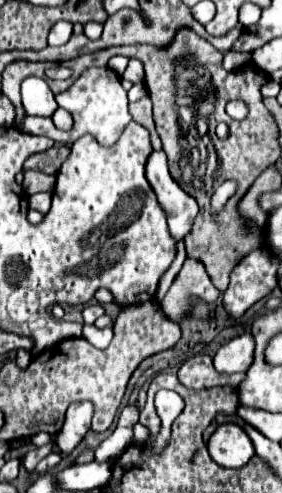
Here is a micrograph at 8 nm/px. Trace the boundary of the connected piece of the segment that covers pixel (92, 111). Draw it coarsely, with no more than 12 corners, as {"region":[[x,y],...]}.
{"region":[[88,68],[58,106],[74,118],[58,130],[26,116],[22,130],[72,144],[92,134],[112,146],[126,124],[126,90],[110,68]]}

